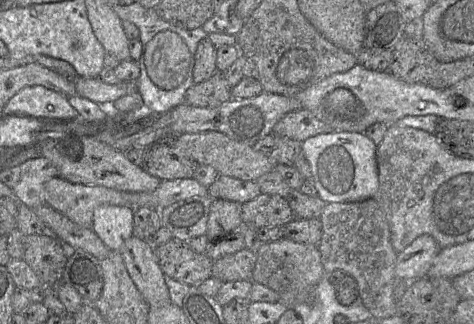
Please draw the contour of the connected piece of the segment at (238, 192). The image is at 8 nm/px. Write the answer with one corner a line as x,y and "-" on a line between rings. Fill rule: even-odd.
218,175
208,187
211,199
223,199
243,204
261,194
256,181
245,181
230,176

